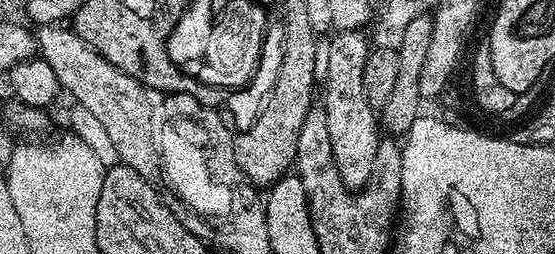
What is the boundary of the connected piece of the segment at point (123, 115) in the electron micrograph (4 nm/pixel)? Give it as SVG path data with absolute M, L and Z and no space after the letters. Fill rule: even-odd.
M67 25L42 26L35 31L35 35L39 57L45 58L50 68L54 68L54 76L58 76L61 87L76 97L75 105L86 108L99 120L102 128L106 128L123 165L134 168L134 172L146 172L148 166L152 168L152 154L156 154L156 148L160 148L166 156L166 166L174 184L190 200L188 208L194 208L196 204L202 210L220 212L228 208L232 198L238 202L238 196L244 194L252 194L252 198L262 196L259 189L254 192L244 190L249 180L242 168L238 168L238 160L234 156L233 131L227 121L224 123L215 114L215 109L202 105L188 94L165 94L162 90L142 84L107 62ZM204 164L210 164L210 172L204 168Z

